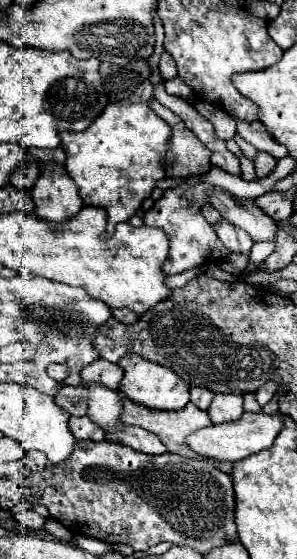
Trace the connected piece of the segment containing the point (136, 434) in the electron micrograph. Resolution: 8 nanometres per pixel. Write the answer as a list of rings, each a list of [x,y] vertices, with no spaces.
[[[122,427],[118,433],[114,435],[106,435],[110,441],[118,441],[122,445],[132,447],[134,451],[140,453],[150,453],[150,455],[162,455],[168,449],[164,447],[164,443],[160,443],[160,439],[156,439],[156,435],[152,435],[150,431],[144,431],[142,427]]]

